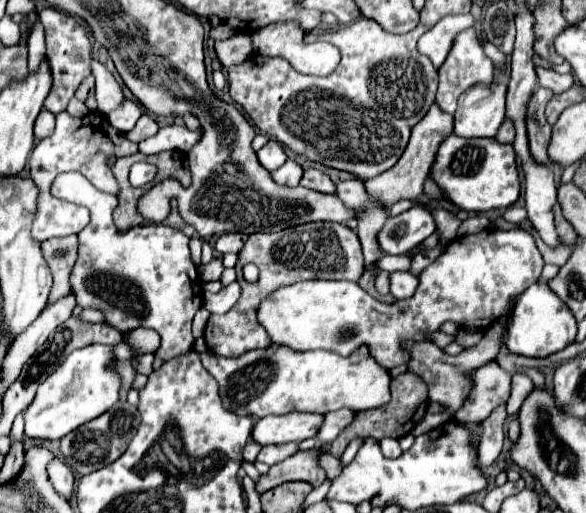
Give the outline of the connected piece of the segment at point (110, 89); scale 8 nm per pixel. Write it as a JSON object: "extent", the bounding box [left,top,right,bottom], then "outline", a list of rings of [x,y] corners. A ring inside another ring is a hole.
{"extent":[90,58,124,114],"outline":[[[92,58],[90,62],[90,70],[92,76],[96,78],[96,100],[98,100],[98,110],[102,114],[108,114],[112,108],[120,106],[124,94],[122,88],[118,84],[118,80],[112,76],[112,72],[100,64],[96,58]]]}

